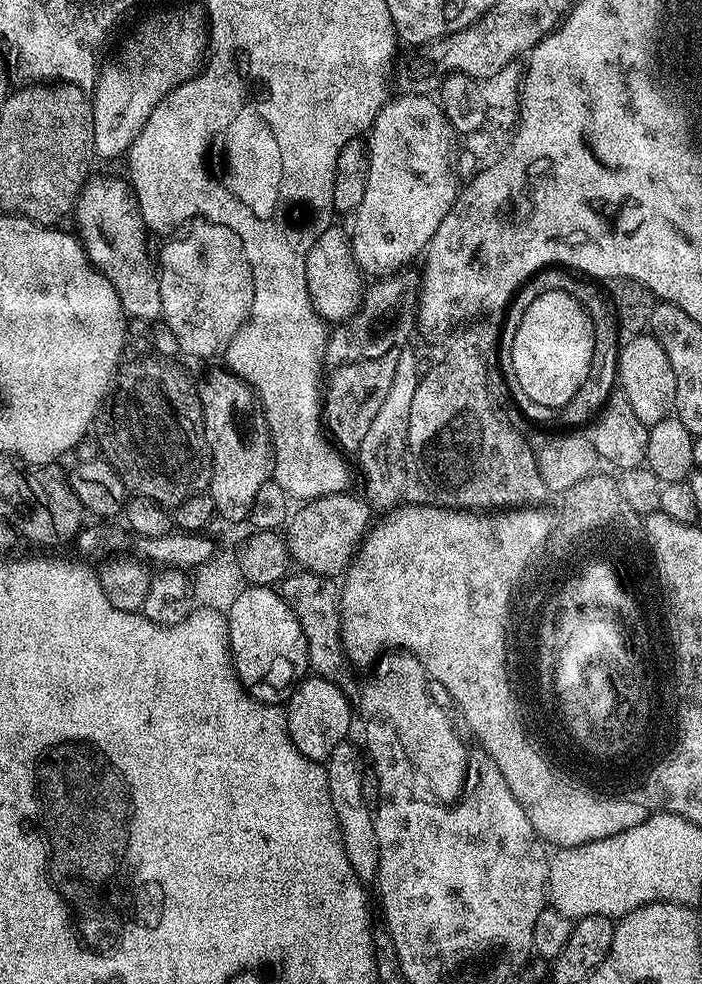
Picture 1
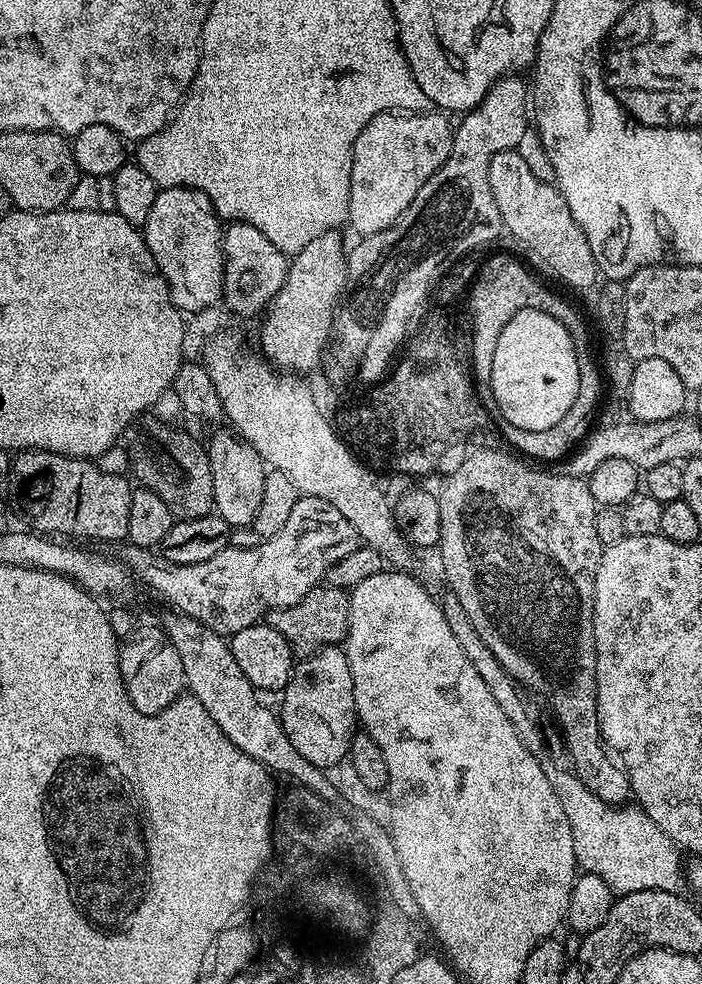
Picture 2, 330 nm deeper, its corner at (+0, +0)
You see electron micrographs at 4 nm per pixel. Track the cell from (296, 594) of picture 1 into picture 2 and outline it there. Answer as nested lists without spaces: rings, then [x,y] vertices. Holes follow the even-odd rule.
[[[317,586],[312,588],[302,602],[289,608],[275,608],[268,613],[267,623],[271,624],[290,646],[293,657],[313,656],[323,648],[340,646],[347,641],[350,622],[350,596],[343,588]]]

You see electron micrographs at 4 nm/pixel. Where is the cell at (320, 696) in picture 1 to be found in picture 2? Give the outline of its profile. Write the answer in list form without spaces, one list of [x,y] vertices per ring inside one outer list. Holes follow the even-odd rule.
[[[343,647],[323,648],[313,656],[303,657],[293,667],[282,699],[278,709],[280,724],[303,763],[313,764],[314,769],[321,770],[334,767],[347,757],[352,737],[358,731],[358,721],[354,678],[350,678],[350,662]]]

